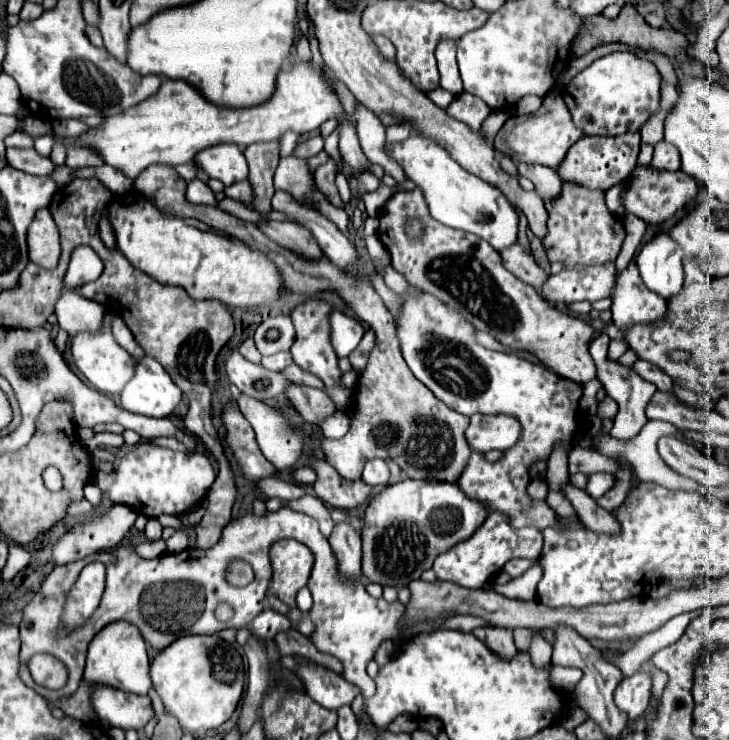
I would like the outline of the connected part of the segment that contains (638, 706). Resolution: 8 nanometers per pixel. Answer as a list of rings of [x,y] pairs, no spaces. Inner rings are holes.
[[[639,669],[635,675],[625,677],[617,689],[615,689],[615,705],[629,715],[629,719],[635,719],[645,713],[651,701],[651,687],[653,677],[649,671]]]

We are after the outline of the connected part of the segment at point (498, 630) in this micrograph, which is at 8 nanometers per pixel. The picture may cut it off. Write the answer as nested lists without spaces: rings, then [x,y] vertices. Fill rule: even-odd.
[[[479,627],[479,629],[473,629],[473,635],[479,641],[483,641],[501,659],[513,659],[517,655],[517,647],[513,643],[511,629],[503,629],[503,627]]]

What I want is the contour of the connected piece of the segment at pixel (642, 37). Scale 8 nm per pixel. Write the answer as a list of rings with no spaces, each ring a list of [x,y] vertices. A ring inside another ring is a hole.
[[[623,3],[621,11],[615,19],[597,19],[597,17],[594,17],[594,20],[591,20],[591,16],[584,18],[581,32],[571,43],[571,53],[575,57],[581,57],[581,55],[589,53],[591,49],[595,49],[599,45],[609,45],[609,43],[625,43],[625,45],[631,45],[631,47],[657,49],[657,51],[661,51],[661,53],[665,53],[665,55],[669,55],[671,59],[677,59],[677,61],[685,59],[685,47],[687,47],[685,35],[681,35],[677,31],[671,31],[671,29],[649,27],[631,3]]]

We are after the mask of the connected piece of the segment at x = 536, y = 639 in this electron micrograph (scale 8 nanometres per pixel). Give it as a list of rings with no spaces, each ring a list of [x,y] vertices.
[[[533,631],[533,643],[529,647],[529,657],[531,657],[535,667],[543,669],[543,667],[547,667],[551,663],[551,649],[553,647],[545,639],[541,639],[537,631]]]

